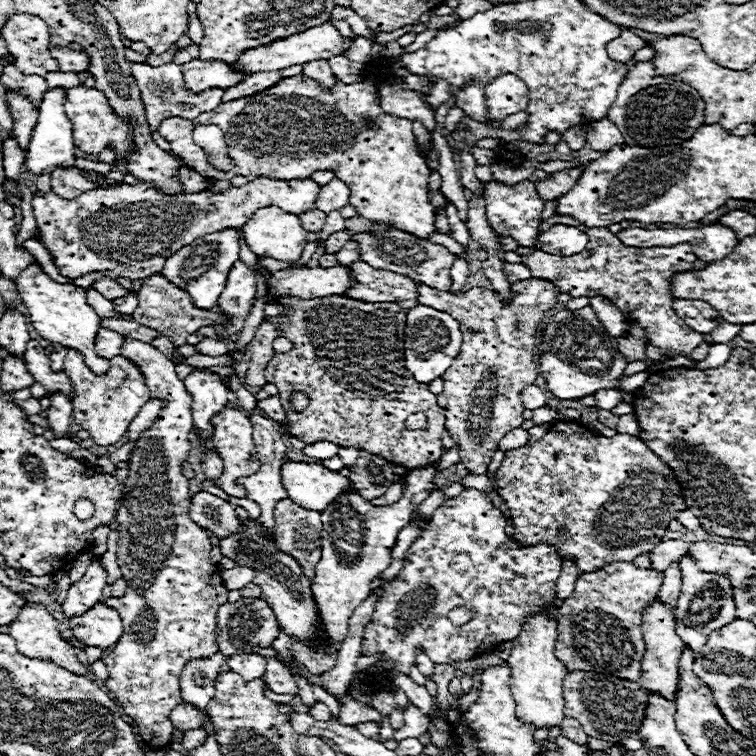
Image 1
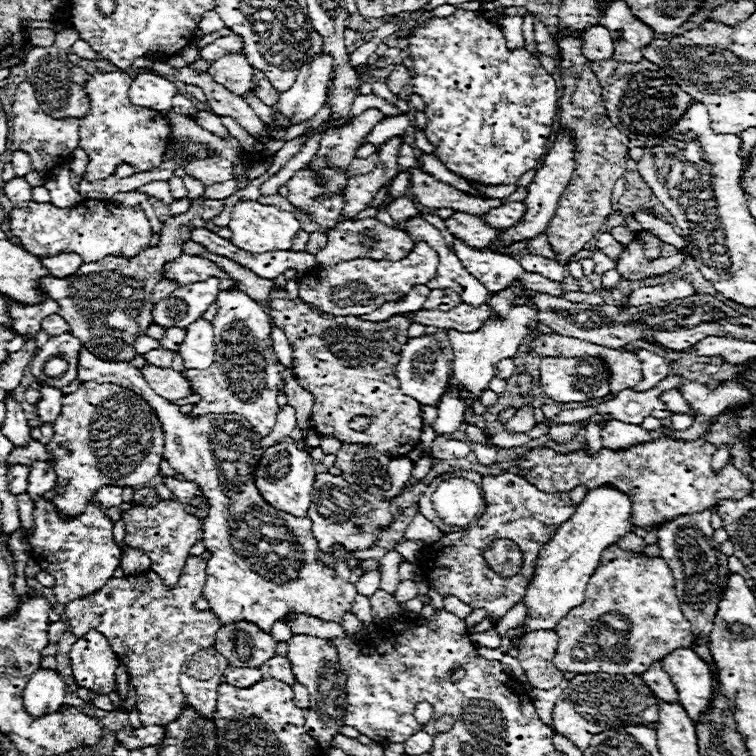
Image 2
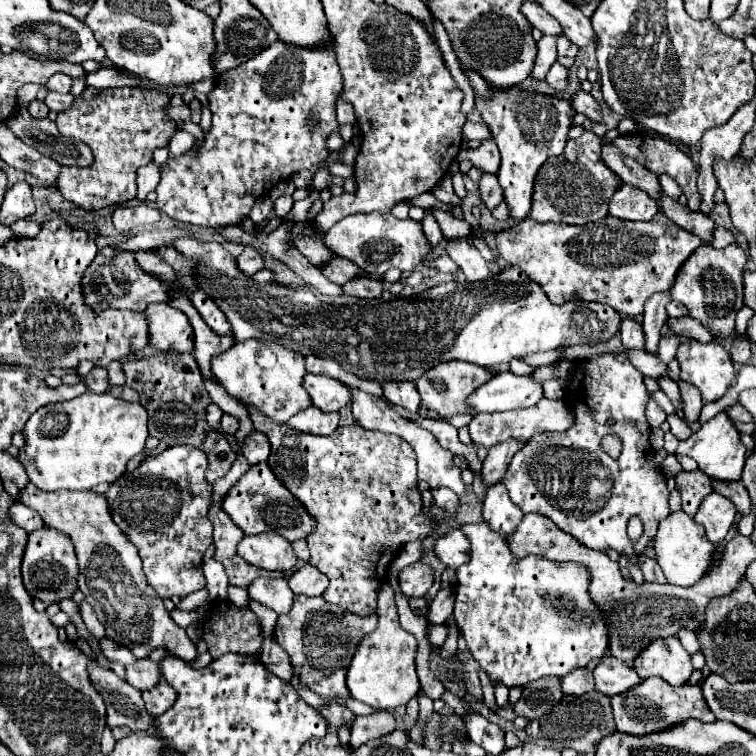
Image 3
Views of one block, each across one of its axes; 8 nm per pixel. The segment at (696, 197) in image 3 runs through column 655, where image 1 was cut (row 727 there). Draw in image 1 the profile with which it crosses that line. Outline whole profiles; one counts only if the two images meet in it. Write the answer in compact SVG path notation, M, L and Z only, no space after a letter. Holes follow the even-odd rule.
M124 334L124 344L122 344L122 348L120 348L120 356L132 360L132 362L140 368L140 372L144 374L144 380L146 380L146 384L148 384L148 388L150 388L150 396L152 396L152 398L154 398L154 396L166 398L168 404L160 410L156 422L154 422L148 430L142 432L140 440L136 442L136 446L134 446L134 450L132 450L132 454L130 454L130 460L128 460L128 462L130 462L130 470L128 470L128 478L126 478L126 484L124 484L124 486L126 486L126 488L124 488L124 500L120 500L120 508L118 508L118 514L116 514L116 528L118 528L118 532L120 532L116 562L118 562L118 566L120 566L120 570L122 570L122 578L128 582L128 590L126 590L126 594L124 594L122 598L110 596L110 598L104 600L104 604L106 604L108 608L114 608L114 610L118 612L118 616L120 616L120 620L122 620L122 630L124 630L124 634L120 636L120 640L118 640L112 648L108 648L108 650L104 652L102 662L104 662L106 668L108 668L106 688L108 688L112 694L116 694L116 700L118 700L118 704L124 708L124 712L126 712L130 718L134 718L134 724L136 724L138 728L142 728L142 730L138 730L138 736L140 736L144 742L152 744L152 748L164 748L164 746L170 744L170 738L172 738L172 732L174 732L172 722L170 722L168 716L170 716L170 712L172 712L174 706L182 704L182 698L180 698L180 672L182 672L182 666L184 666L190 658L198 658L198 656L206 656L206 654L218 652L218 648L216 648L216 612L218 612L218 608L220 608L222 604L228 602L228 590L224 588L224 582L222 582L222 576L220 576L220 572L218 572L218 566L210 562L210 550L212 550L210 538L206 536L206 532L204 532L200 526L196 526L196 524L190 520L188 508L190 508L192 494L190 494L190 490L188 490L188 478L184 478L182 472L180 472L180 462L184 462L184 460L188 458L188 454L190 454L188 432L190 432L190 428L192 428L192 410L190 410L192 398L190 398L190 394L186 392L184 382L176 376L174 364L170 362L170 358L166 358L162 352L158 352L152 344L140 342L140 340L130 338L130 336Z

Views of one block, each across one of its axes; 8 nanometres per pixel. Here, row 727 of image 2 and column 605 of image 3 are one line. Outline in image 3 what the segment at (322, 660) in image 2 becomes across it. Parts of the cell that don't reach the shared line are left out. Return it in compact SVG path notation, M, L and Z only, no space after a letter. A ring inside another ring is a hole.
M190 238L174 240L174 248L188 258L200 260L198 264L198 284L226 314L232 324L232 334L236 340L280 340L280 344L288 344L288 348L296 348L302 356L316 354L320 358L332 358L342 364L344 370L376 382L388 380L410 380L416 382L428 368L448 362L448 360L464 360L478 366L490 366L500 362L510 362L518 356L528 356L542 350L552 350L556 346L572 346L572 344L598 344L614 338L620 332L620 314L600 302L580 302L572 300L568 304L556 306L552 304L542 288L528 280L524 272L516 266L508 266L500 276L486 280L484 284L460 284L446 282L438 284L418 296L400 298L386 304L376 306L332 306L320 302L310 290L296 288L272 288L270 284L252 282L250 276L244 276L236 264L234 256L228 254L218 242L196 242Z

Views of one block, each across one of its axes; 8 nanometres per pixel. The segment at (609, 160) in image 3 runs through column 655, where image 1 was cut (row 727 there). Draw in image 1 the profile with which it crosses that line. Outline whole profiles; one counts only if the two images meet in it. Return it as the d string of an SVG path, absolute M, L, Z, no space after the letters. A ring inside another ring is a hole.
M178 704L172 710L170 718L172 718L172 726L176 730L182 730L182 732L188 732L192 728L200 728L202 722L204 722L204 716L196 708L192 708L188 704Z

